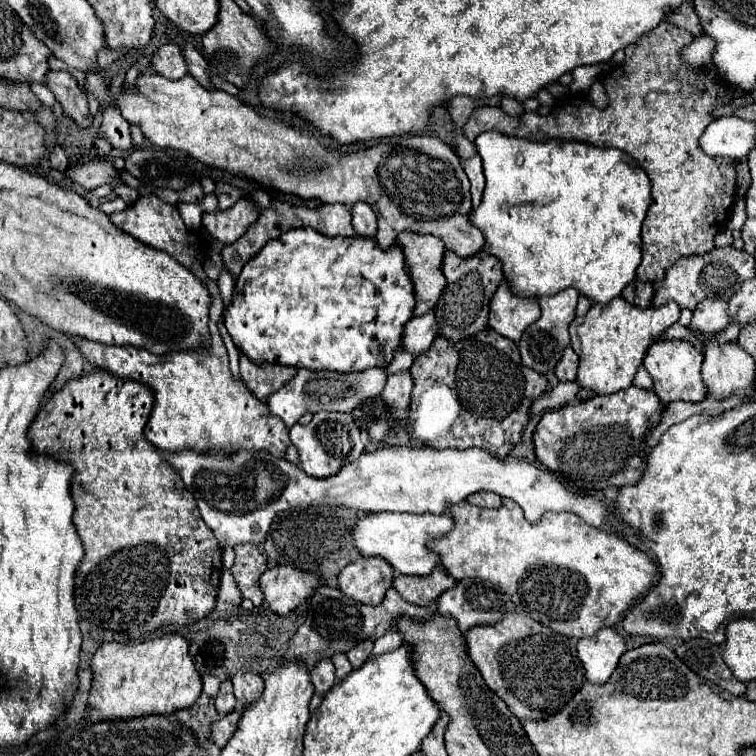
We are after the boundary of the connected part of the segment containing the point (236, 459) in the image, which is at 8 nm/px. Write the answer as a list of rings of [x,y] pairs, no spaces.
[[[382,446],[364,452],[358,460],[346,464],[330,478],[310,478],[300,466],[264,450],[238,450],[232,454],[180,450],[166,454],[164,460],[180,474],[182,482],[196,498],[202,520],[210,526],[222,548],[246,542],[262,544],[268,526],[276,514],[284,510],[306,510],[310,506],[326,504],[362,512],[444,514],[450,504],[464,502],[470,494],[482,490],[514,500],[530,522],[538,522],[544,512],[566,510],[604,532],[612,532],[604,520],[608,510],[600,500],[568,492],[544,466],[514,458],[498,460],[480,448],[434,450],[426,446]]]

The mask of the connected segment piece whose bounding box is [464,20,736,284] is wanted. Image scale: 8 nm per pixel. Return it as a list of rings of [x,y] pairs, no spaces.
[[[660,22],[654,30],[646,32],[644,38],[640,38],[636,44],[630,44],[624,52],[624,64],[614,68],[614,74],[610,72],[602,82],[608,86],[608,98],[610,104],[608,108],[600,110],[594,108],[588,98],[580,100],[580,104],[564,104],[560,108],[554,108],[548,116],[540,116],[536,112],[526,112],[520,118],[512,118],[504,114],[500,108],[492,106],[482,106],[476,108],[470,116],[470,120],[464,126],[464,134],[470,142],[486,130],[496,130],[506,136],[516,136],[516,138],[528,138],[532,142],[536,140],[550,140],[550,138],[560,138],[560,140],[578,140],[602,148],[622,148],[622,152],[630,154],[640,168],[644,168],[650,184],[652,184],[652,204],[648,208],[646,220],[642,224],[642,262],[636,270],[636,280],[640,282],[652,282],[658,284],[664,280],[666,270],[682,256],[692,256],[692,254],[706,254],[708,250],[714,248],[714,236],[716,232],[724,230],[728,210],[734,202],[736,196],[736,168],[734,160],[730,158],[712,158],[706,156],[698,144],[698,138],[702,136],[704,128],[714,120],[712,110],[718,106],[714,102],[720,98],[728,88],[724,78],[710,80],[702,70],[692,68],[680,60],[680,48],[690,44],[694,36],[678,28],[670,22]]]

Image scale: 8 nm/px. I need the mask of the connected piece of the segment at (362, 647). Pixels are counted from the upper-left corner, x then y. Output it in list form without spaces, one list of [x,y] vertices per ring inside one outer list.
[[[366,640],[366,642],[360,642],[358,646],[354,646],[354,648],[346,654],[346,656],[350,658],[350,662],[352,662],[354,668],[360,668],[360,666],[370,658],[370,654],[372,654],[372,646],[374,646],[374,642]]]

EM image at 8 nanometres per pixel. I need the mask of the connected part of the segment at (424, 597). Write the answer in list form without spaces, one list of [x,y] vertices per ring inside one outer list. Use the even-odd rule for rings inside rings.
[[[436,566],[428,576],[396,576],[394,588],[400,592],[400,596],[416,606],[430,606],[444,590],[452,588],[456,580],[442,568]]]

